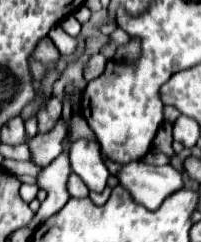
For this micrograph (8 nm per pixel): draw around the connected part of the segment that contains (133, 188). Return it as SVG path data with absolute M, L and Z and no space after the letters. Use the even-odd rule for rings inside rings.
M143 161L121 165L117 179L119 185L123 185L139 205L151 211L155 211L165 197L183 187L181 173L171 165L155 167Z

